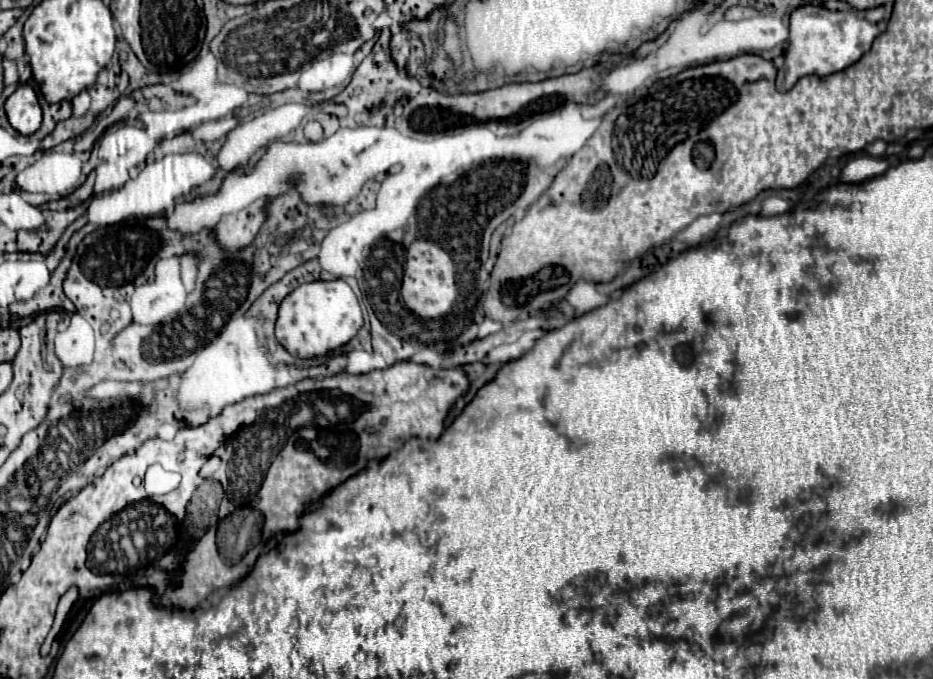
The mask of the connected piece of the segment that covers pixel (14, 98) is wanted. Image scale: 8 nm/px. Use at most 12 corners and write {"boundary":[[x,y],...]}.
{"boundary":[[29,84],[5,102],[9,124],[23,136],[41,126],[41,106]]}

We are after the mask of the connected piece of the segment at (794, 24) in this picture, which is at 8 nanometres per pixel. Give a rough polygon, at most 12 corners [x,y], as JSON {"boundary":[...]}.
{"boundary":[[803,6],[777,90],[855,64],[881,34],[855,12]]}

